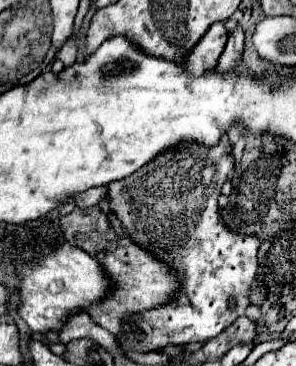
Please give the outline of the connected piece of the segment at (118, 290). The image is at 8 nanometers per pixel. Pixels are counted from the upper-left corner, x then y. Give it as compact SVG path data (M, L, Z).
M121 238L117 248L101 256L101 264L105 266L107 274L115 282L115 290L99 306L91 306L89 314L97 324L107 328L115 336L125 334L125 320L129 316L143 314L145 310L163 306L179 296L181 282L177 280L177 270L169 262L161 262L159 258L155 258L155 254L141 248L129 238Z

